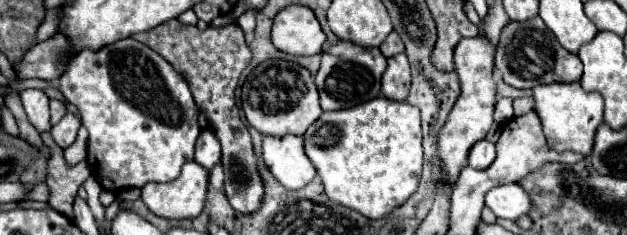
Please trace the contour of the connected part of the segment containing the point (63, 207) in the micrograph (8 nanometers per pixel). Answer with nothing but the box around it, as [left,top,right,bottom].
[42,131,92,217]

